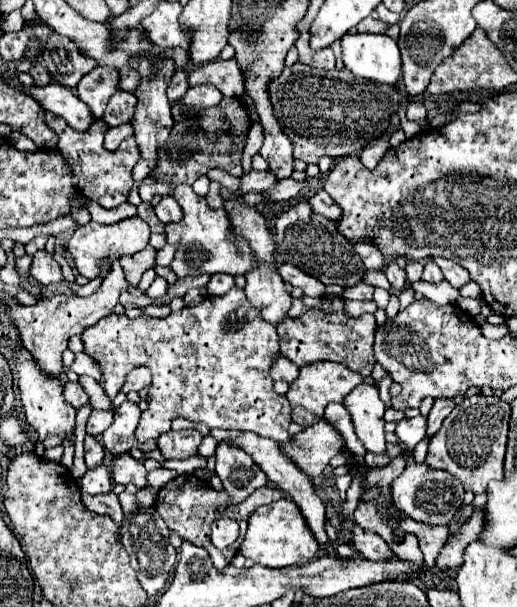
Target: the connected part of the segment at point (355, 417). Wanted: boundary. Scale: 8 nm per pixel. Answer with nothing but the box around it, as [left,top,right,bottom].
[344,383,386,453]

